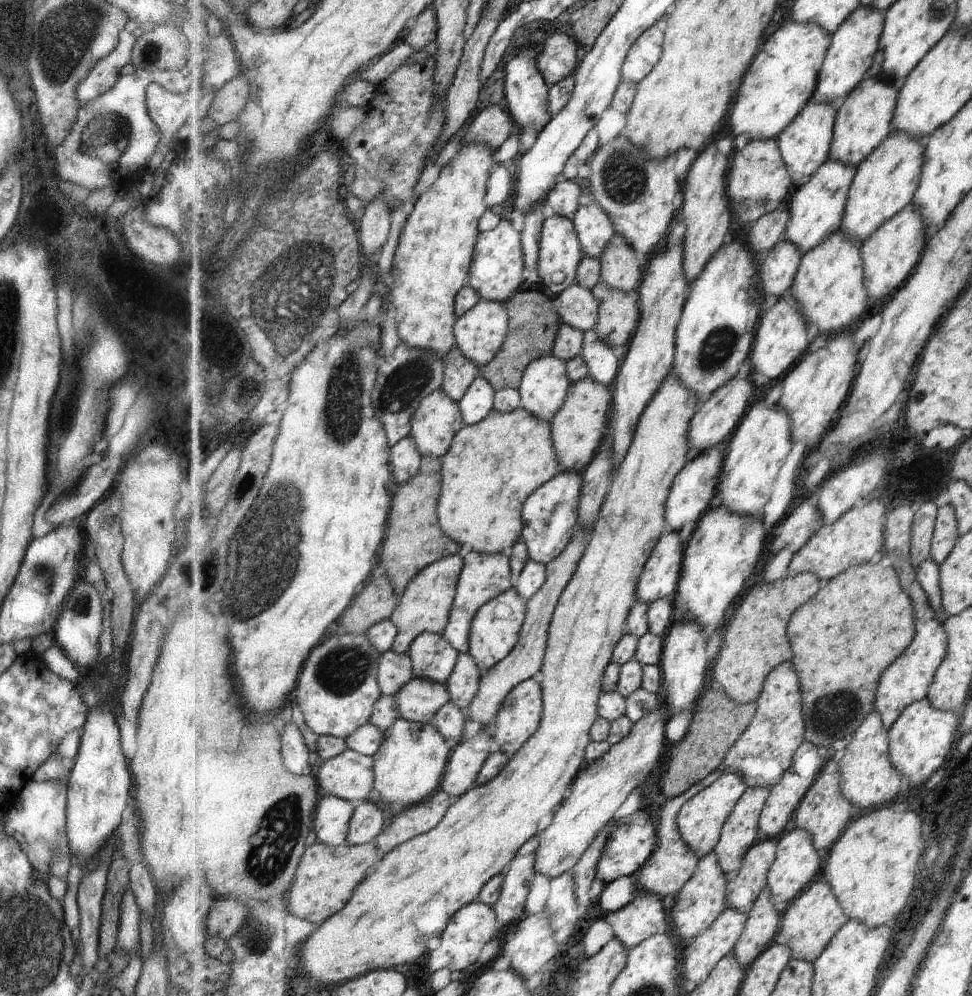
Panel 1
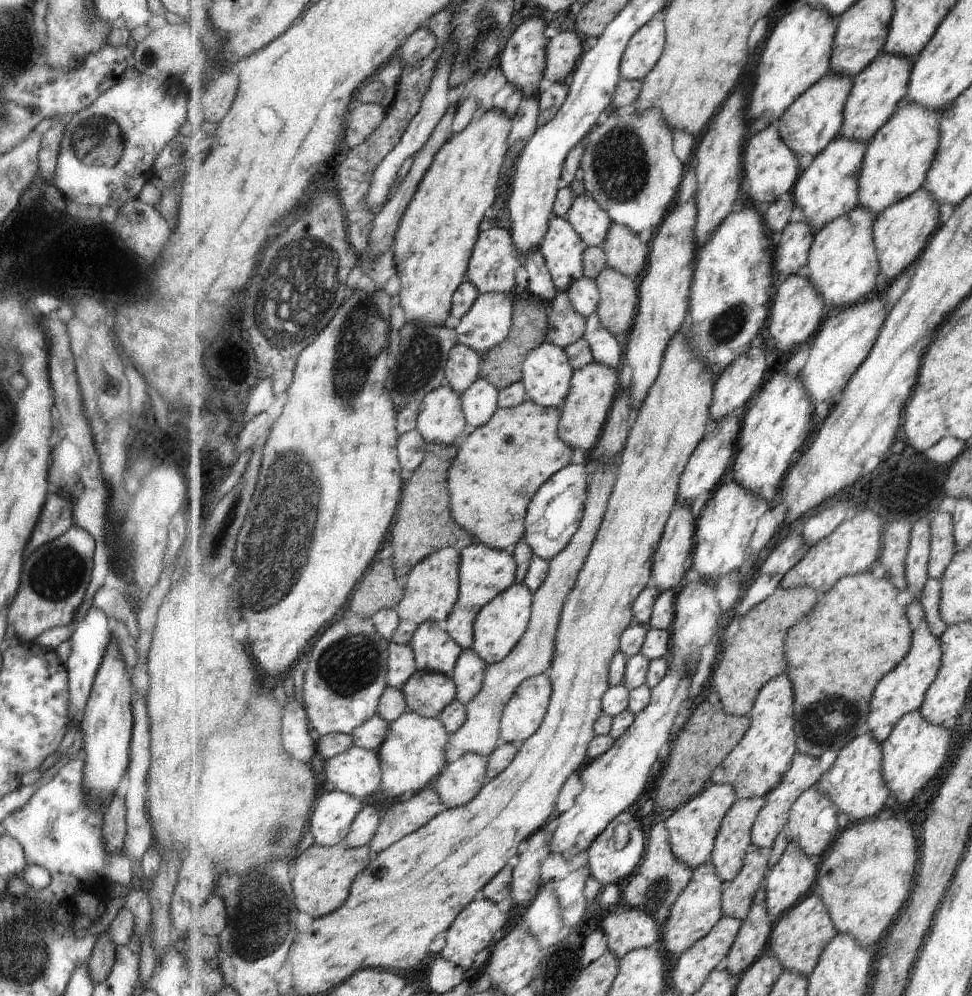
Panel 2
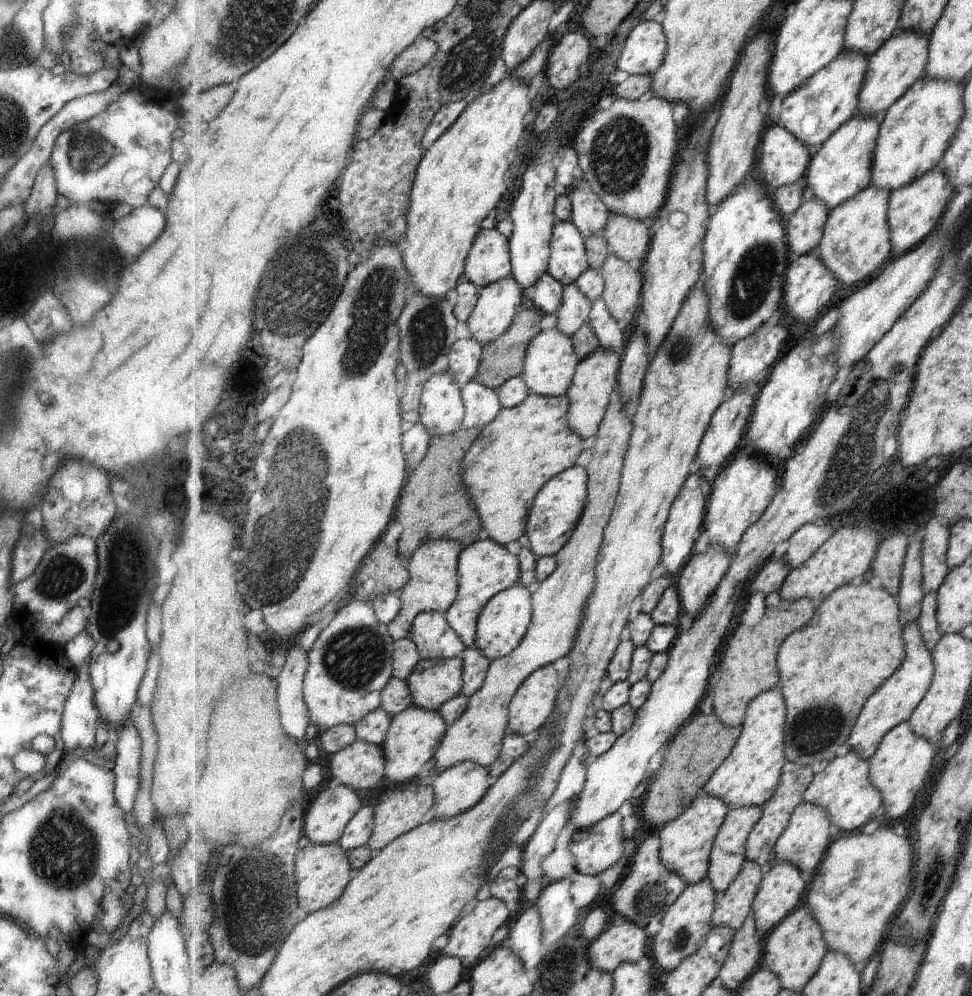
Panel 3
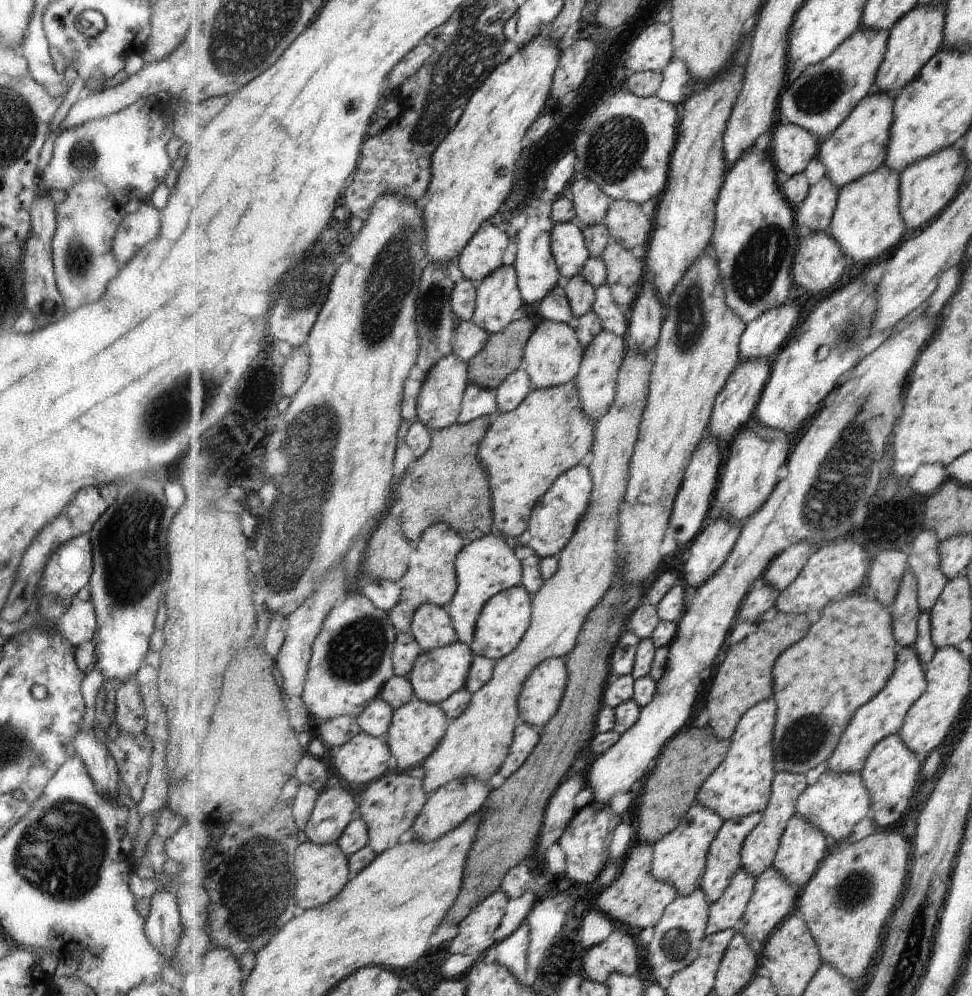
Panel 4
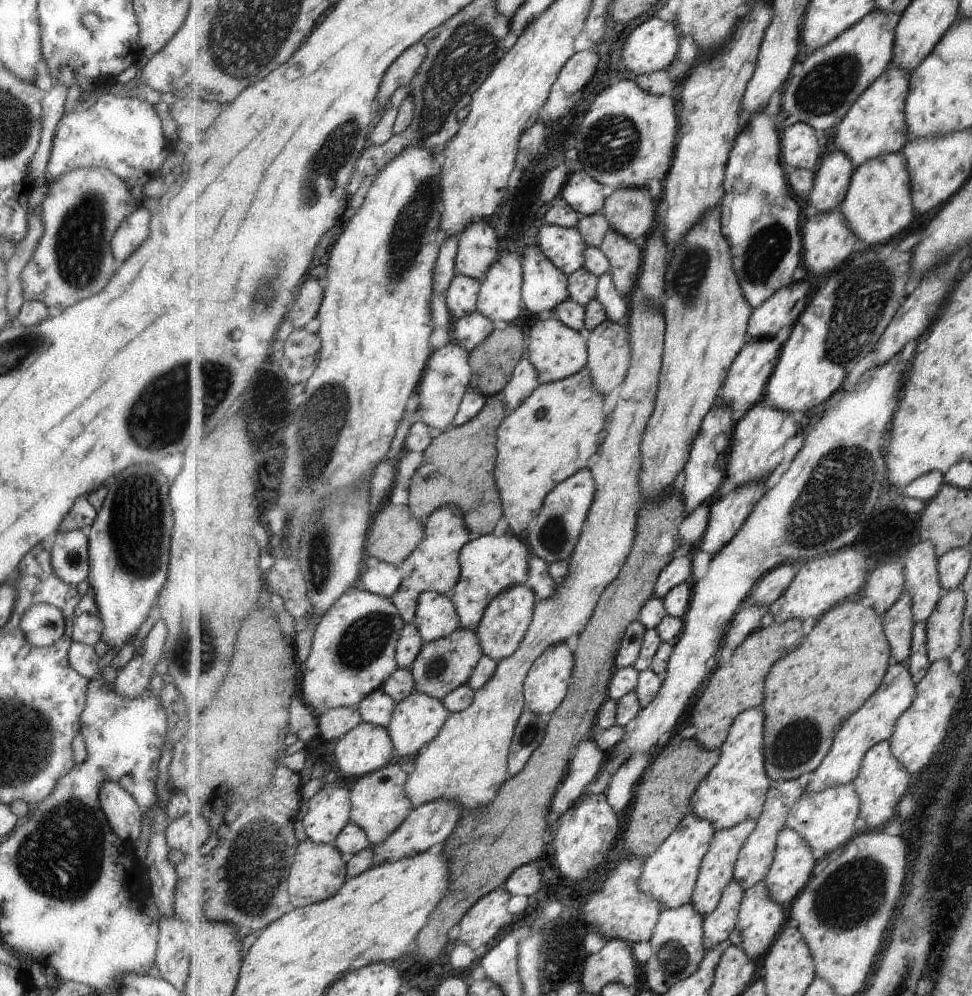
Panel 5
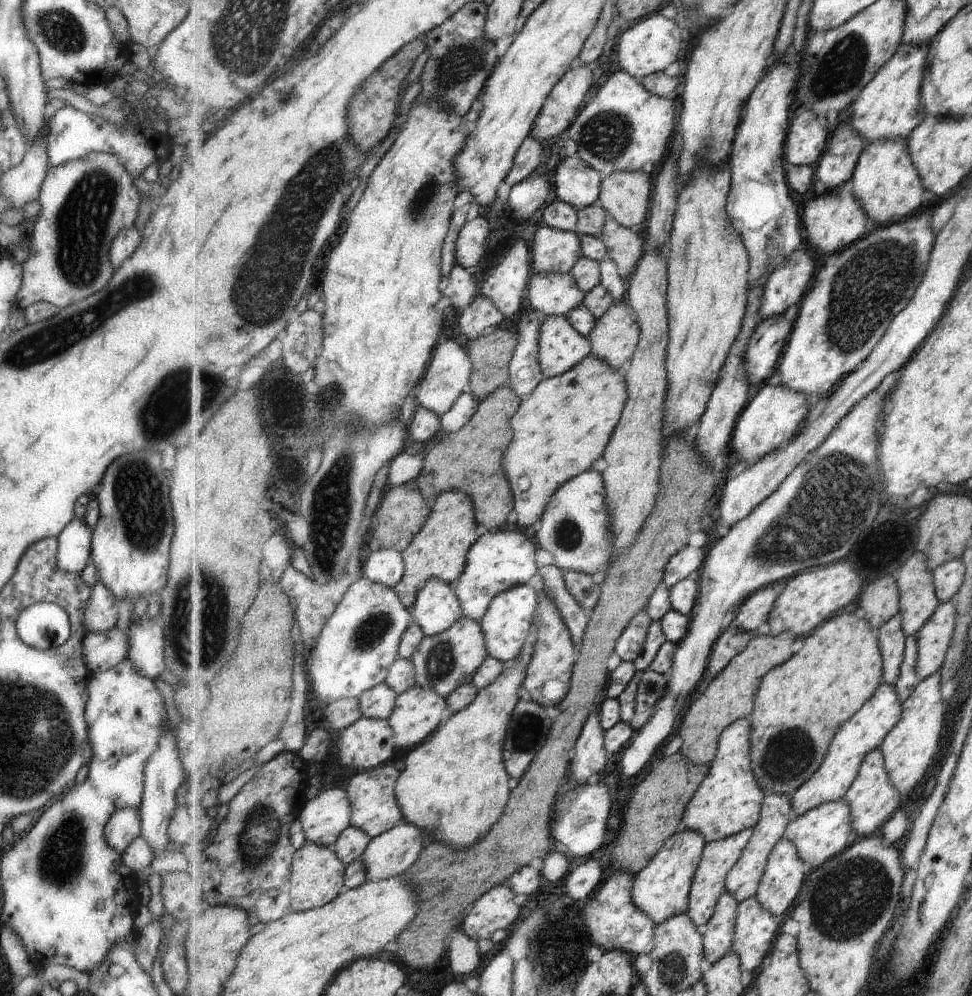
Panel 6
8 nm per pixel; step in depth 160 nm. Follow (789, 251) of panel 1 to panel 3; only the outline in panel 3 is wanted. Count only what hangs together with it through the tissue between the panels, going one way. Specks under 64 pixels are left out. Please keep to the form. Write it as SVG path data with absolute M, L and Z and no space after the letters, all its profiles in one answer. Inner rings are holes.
M812 196L787 219L786 230L792 257L817 251L830 210L819 198Z

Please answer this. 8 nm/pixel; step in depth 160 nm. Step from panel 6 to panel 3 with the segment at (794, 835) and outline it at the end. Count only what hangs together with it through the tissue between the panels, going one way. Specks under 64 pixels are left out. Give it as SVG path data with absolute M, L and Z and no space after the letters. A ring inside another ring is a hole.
M853 750L842 752L835 760L828 763L824 771L816 774L812 785L804 794L804 802L823 807L828 812L832 824L837 826L842 834L859 832L864 824L874 819L875 812L881 808L881 804L884 804L881 791L871 782L870 770L869 760L862 759Z

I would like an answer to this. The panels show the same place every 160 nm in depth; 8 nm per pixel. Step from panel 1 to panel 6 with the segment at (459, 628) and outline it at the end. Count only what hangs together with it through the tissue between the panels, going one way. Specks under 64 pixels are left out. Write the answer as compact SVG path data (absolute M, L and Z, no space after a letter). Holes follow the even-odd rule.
M507 528L488 532L479 537L479 540L469 551L465 572L461 575L460 580L454 584L465 616L481 622L485 613L488 612L492 600L498 594L516 586L527 585L527 582L537 572L540 572L540 569L537 568L537 562L535 562L537 549L525 534Z

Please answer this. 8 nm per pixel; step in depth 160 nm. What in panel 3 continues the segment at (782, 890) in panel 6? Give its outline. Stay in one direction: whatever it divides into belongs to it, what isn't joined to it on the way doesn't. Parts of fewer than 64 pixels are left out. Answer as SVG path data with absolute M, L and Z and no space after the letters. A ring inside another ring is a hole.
M801 803L796 812L792 814L792 820L788 829L780 836L775 848L775 864L791 863L799 867L808 875L813 874L824 860L825 853L831 844L831 824L828 812L820 806L811 803Z

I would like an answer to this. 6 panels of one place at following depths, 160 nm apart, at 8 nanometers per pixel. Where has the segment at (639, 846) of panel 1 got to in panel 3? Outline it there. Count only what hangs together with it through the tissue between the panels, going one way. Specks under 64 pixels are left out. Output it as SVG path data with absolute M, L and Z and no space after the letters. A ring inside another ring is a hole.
M619 813L604 818L570 844L576 856L576 872L593 876L620 866L627 859L628 848L629 841L623 840L623 816Z

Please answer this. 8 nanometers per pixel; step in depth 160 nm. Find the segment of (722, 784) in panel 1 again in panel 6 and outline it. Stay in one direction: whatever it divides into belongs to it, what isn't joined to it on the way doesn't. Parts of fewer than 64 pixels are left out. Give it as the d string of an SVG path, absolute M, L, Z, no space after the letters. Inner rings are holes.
M682 829L665 843L657 856L634 877L633 902L648 914L656 926L688 912L692 884L700 862L703 860L705 839L702 834Z

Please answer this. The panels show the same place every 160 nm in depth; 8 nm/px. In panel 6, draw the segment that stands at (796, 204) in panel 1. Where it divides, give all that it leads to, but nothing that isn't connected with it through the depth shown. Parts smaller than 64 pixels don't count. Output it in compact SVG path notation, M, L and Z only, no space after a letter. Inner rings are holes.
M902 43L896 55L876 74L852 105L851 126L866 140L909 138L927 118L923 110L922 83L929 66L930 44Z

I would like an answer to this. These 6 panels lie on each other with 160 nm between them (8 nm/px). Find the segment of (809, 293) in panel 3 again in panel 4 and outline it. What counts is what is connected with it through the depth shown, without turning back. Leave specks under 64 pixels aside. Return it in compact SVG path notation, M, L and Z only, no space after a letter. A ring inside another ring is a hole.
M813 231L802 237L792 273L802 288L825 292L839 282L848 260L840 242L831 233Z

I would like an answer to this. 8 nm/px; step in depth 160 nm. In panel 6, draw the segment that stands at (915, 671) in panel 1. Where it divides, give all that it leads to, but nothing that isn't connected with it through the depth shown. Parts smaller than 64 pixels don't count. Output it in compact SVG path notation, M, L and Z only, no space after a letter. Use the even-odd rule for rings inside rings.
M882 683L873 698L840 728L840 732L832 740L824 764L811 777L811 780L796 790L791 798L797 818L825 803L837 802L844 798L856 781L865 757L879 749L888 734L899 724L903 712L902 704L896 693L896 687Z

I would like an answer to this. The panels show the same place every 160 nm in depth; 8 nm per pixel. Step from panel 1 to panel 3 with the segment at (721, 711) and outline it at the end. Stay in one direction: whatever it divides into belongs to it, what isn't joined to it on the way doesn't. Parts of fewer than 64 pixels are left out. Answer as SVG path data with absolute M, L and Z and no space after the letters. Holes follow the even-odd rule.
M698 713L691 717L667 744L661 767L650 779L643 807L647 820L655 826L662 827L676 821L701 795L713 773L731 756L741 733L742 726L728 727L713 713Z

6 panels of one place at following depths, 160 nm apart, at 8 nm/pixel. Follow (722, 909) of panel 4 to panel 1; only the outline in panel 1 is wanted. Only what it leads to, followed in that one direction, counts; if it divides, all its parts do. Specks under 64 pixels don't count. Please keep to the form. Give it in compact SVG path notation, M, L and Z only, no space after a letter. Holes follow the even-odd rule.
M777 839L758 841L745 856L744 865L728 882L727 899L730 909L748 914L757 898L768 886L768 875L776 862Z

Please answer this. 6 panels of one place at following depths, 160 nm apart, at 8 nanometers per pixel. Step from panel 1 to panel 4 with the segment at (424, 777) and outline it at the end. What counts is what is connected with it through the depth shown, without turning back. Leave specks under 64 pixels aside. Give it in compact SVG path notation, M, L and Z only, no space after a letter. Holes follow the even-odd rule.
M465 687L439 705L414 698L405 706L395 709L386 739L396 758L397 767L406 771L415 766L421 767L444 740L450 721L459 718L469 708L471 701L472 694Z

